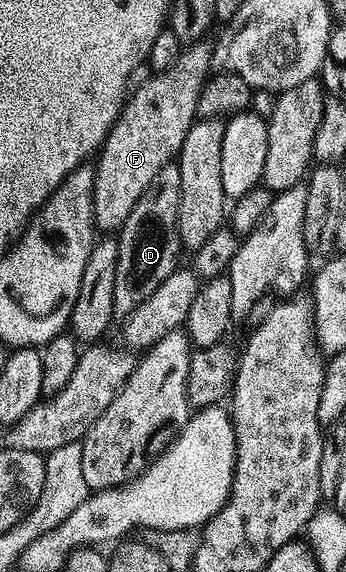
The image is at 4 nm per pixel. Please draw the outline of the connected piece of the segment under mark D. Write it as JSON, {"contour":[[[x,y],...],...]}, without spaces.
{"contour":[[[179,164],[162,167],[154,175],[154,183],[146,187],[142,199],[134,203],[134,211],[118,231],[118,271],[114,275],[114,311],[116,317],[130,316],[178,268],[176,256],[182,253],[178,223],[178,203],[182,191]]]}

